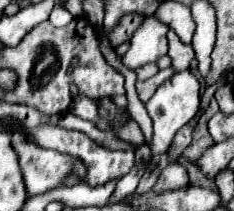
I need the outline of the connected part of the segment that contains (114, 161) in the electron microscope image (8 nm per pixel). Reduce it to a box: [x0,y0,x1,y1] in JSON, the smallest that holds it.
[25,125,135,187]

